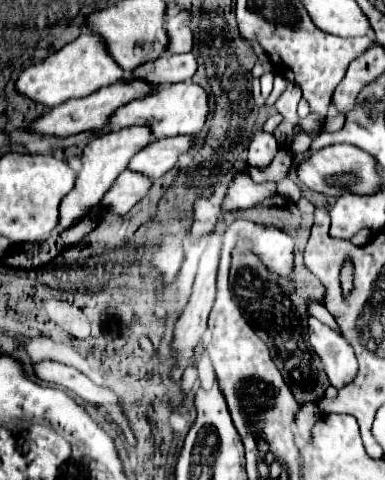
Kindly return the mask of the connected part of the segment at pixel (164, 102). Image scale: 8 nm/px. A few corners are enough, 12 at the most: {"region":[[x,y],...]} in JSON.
{"region":[[162,85],[120,107],[112,129],[154,127],[158,139],[194,135],[208,119],[206,89]]}

